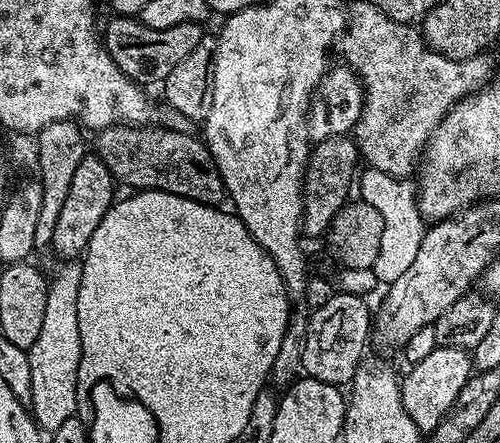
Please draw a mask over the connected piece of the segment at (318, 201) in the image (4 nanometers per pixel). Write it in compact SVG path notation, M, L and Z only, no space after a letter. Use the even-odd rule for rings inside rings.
M350 135L328 137L313 144L306 161L306 173L302 181L302 229L301 234L325 236L338 210L351 198L350 182L356 179L354 166L360 163L358 145Z

